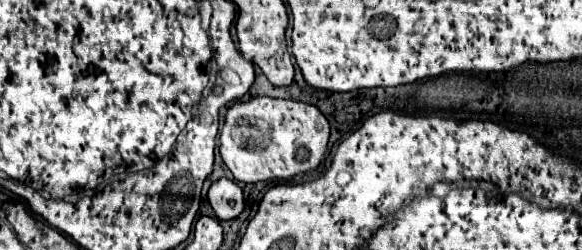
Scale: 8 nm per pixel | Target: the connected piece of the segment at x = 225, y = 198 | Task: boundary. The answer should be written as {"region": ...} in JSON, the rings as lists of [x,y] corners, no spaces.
{"region":[[[219,179],[209,187],[209,205],[213,207],[215,215],[219,221],[229,221],[235,219],[243,207],[245,207],[245,199],[243,199],[243,191],[241,187],[231,181],[231,179]]]}

